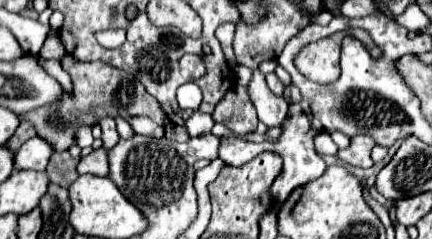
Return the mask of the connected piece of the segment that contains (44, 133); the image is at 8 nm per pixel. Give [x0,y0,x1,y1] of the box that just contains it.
[21,55,167,151]

